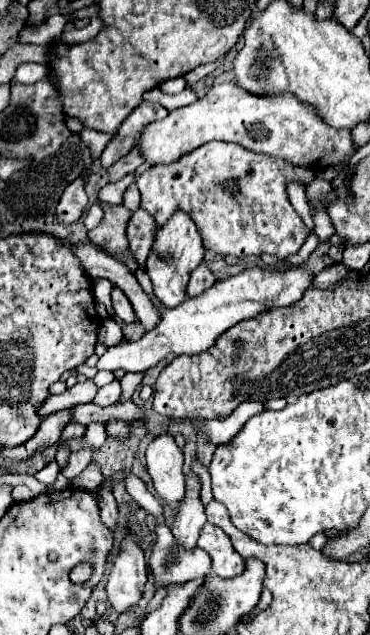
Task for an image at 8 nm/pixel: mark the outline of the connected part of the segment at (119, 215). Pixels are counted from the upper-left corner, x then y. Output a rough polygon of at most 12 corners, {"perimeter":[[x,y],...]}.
{"perimeter":[[100,205],[102,223],[88,231],[90,243],[108,255],[128,251],[124,205]]}

